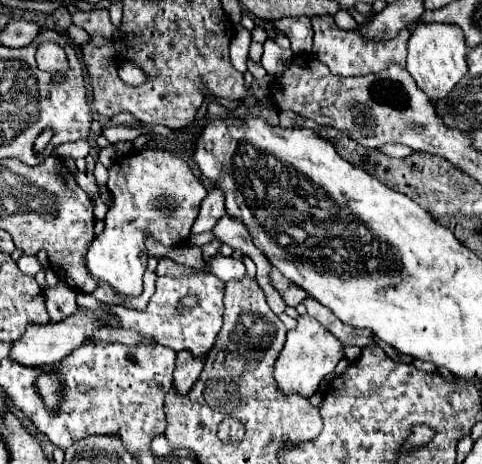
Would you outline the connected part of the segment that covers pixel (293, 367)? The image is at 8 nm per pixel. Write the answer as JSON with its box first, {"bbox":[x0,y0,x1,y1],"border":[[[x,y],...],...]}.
{"bbox":[274,315,344,397],"border":[[[302,315],[298,325],[288,331],[288,339],[284,349],[280,351],[274,367],[274,379],[282,393],[298,393],[302,397],[312,397],[320,385],[320,381],[334,371],[338,361],[344,357],[344,345],[314,317]]]}

